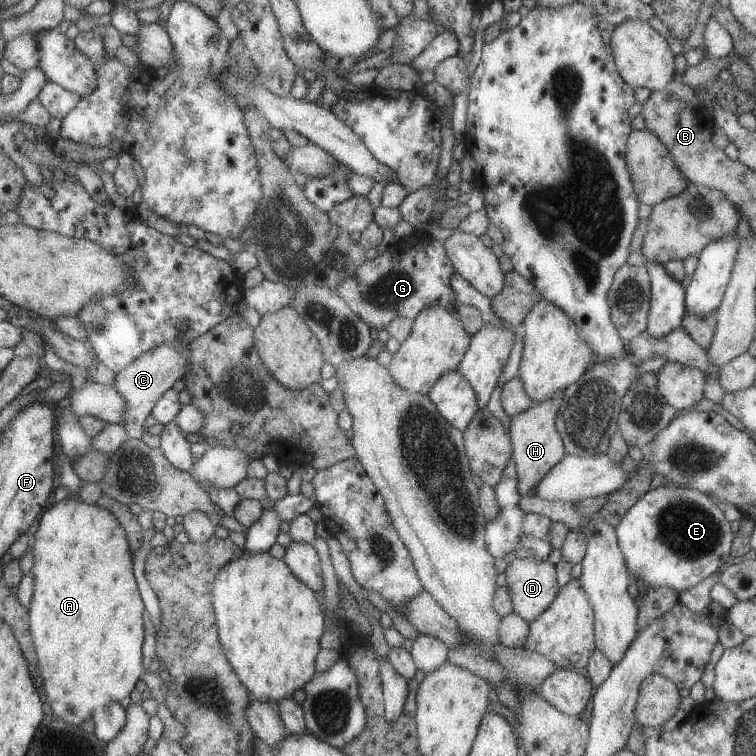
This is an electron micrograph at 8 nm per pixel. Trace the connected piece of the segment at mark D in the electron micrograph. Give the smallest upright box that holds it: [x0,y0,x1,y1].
[504,559,560,622]

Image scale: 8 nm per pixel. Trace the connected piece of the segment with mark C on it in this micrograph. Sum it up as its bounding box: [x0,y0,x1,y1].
[114,341,188,440]

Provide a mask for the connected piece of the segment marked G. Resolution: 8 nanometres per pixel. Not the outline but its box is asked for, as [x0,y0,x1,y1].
[334,233,455,331]

